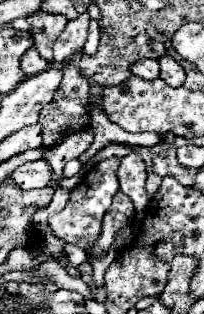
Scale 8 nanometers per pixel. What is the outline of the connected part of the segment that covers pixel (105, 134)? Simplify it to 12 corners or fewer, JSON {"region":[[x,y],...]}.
{"region":[[92,108],[92,146],[80,156],[86,162],[112,142],[130,146],[156,144],[160,134],[130,134],[110,122],[106,112]]}

